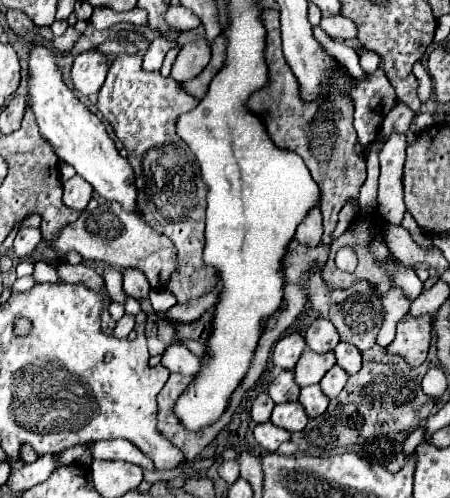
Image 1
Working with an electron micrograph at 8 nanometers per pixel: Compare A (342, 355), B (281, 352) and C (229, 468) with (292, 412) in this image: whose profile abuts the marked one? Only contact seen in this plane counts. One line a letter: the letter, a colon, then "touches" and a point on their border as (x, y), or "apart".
A: apart
B: apart
C: apart

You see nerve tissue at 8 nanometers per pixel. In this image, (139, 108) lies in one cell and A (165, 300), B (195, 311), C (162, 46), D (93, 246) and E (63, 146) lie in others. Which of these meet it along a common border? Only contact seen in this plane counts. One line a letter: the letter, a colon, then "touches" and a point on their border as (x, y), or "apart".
A: touches (172, 293)
B: touches (196, 298)
C: touches (143, 66)
D: touches (169, 239)
E: touches (135, 184)

